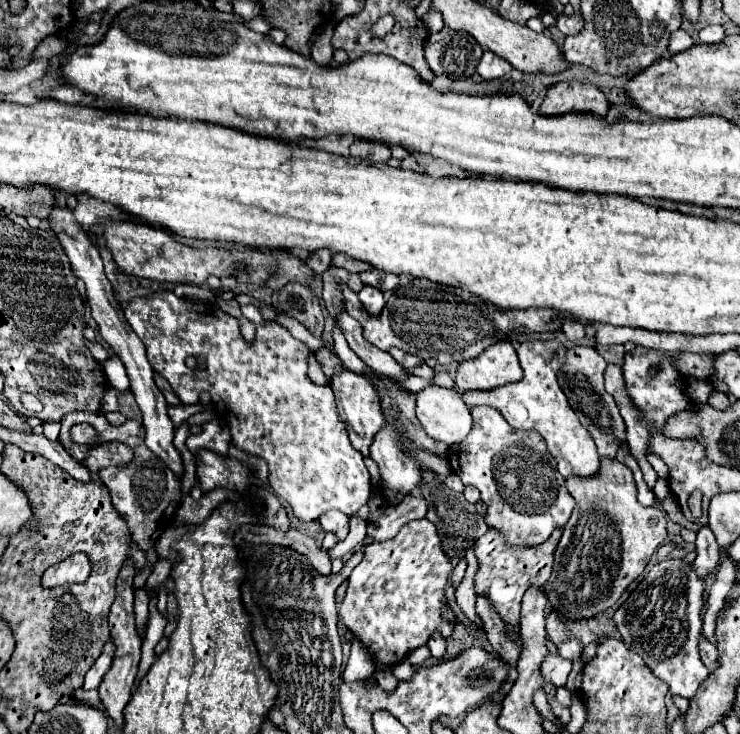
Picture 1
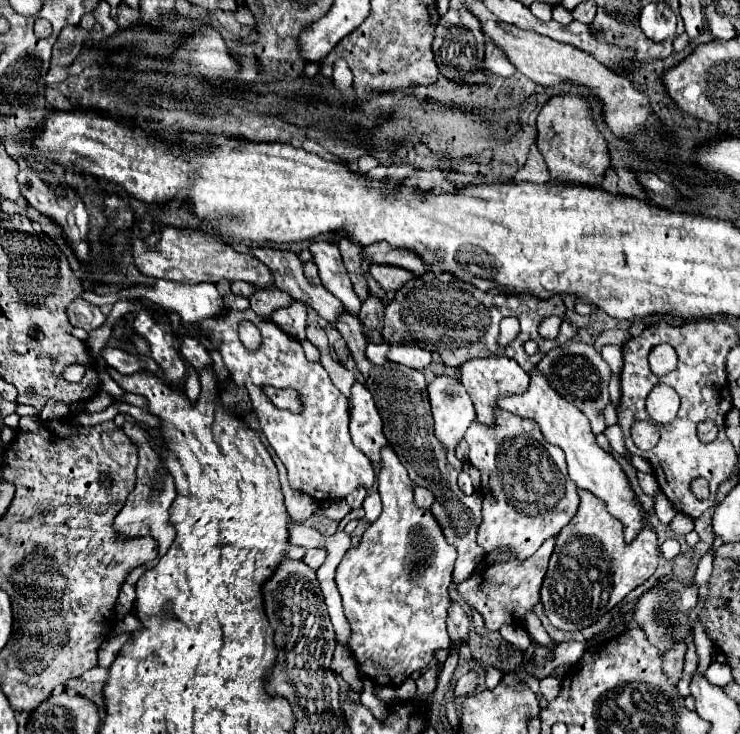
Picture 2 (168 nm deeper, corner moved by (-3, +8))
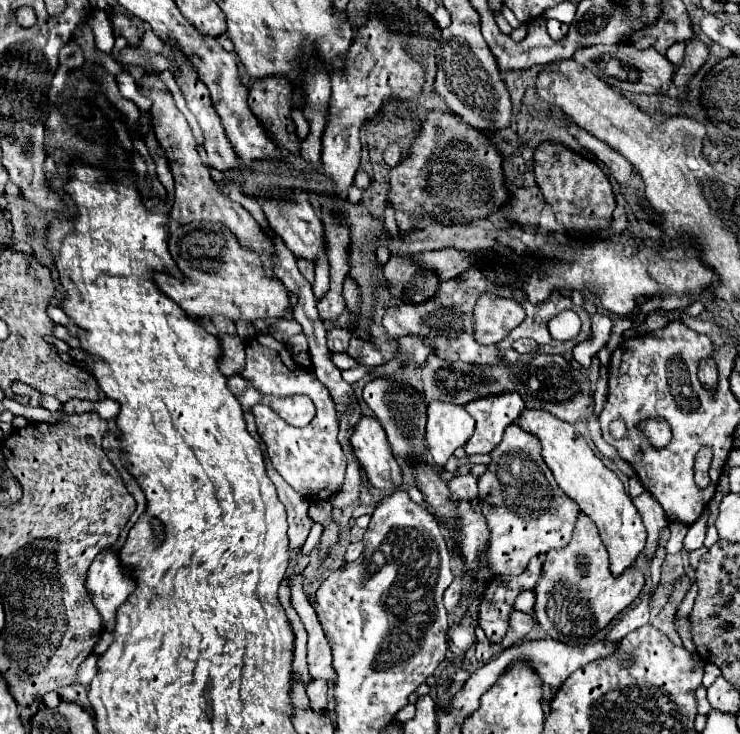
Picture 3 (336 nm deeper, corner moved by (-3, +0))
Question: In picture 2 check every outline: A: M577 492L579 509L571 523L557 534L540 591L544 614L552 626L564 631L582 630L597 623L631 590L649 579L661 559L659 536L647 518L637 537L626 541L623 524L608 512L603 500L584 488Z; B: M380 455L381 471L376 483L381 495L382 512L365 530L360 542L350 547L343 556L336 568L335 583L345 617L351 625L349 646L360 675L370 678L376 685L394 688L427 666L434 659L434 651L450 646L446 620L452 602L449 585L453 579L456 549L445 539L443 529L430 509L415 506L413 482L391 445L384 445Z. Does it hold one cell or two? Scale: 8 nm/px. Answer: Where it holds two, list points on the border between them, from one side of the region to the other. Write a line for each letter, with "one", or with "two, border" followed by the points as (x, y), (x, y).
A: one
B: one

